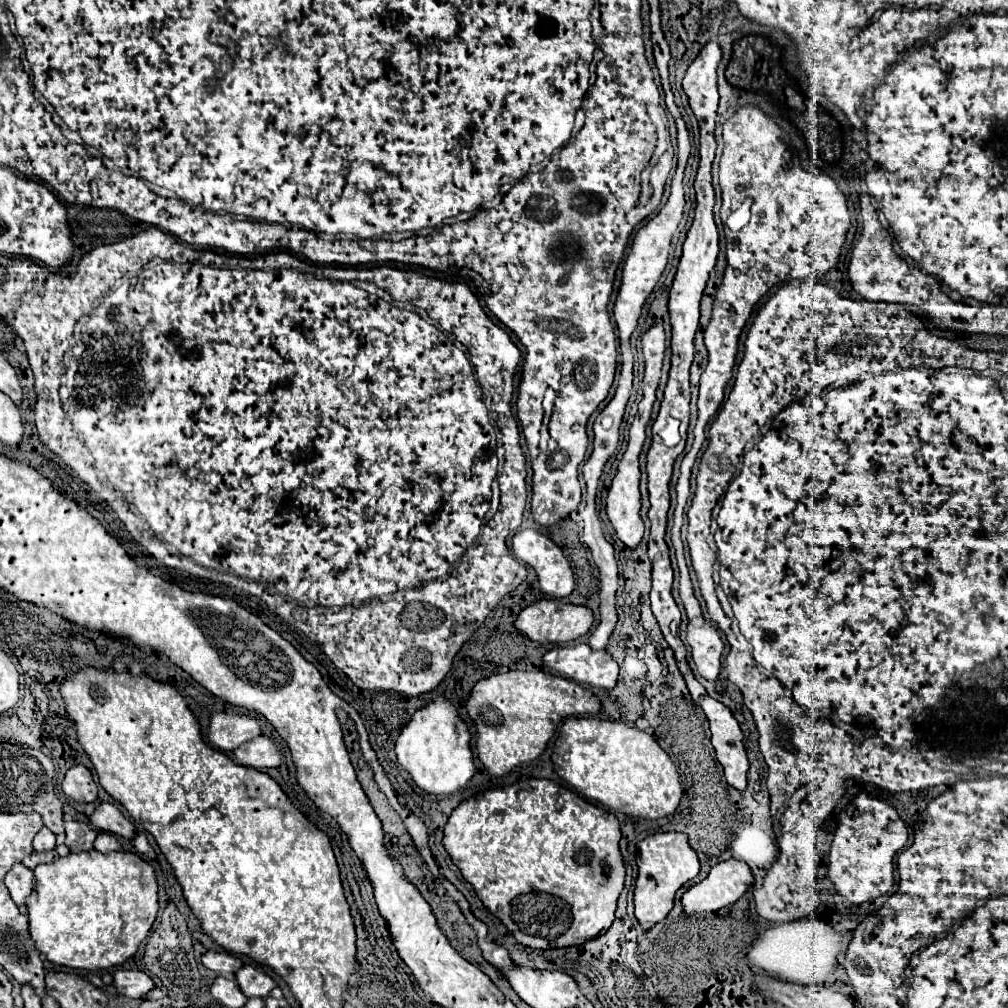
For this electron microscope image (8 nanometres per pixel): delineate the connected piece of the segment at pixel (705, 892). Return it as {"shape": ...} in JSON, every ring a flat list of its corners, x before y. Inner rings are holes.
{"shape":[[725,860,715,864,707,878,693,884,681,898,683,912,715,912,735,900,739,900,745,890,753,884,753,874,745,862]]}

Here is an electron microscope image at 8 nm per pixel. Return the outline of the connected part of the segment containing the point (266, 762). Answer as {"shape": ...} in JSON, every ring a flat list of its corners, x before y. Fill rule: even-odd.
{"shape":[[257,736,255,740,249,740,247,744,241,744,239,748,235,748,231,752,231,756,249,768,255,770,267,770,267,768,277,768,281,764,279,760,279,750,275,748,275,744,265,738,265,736]]}

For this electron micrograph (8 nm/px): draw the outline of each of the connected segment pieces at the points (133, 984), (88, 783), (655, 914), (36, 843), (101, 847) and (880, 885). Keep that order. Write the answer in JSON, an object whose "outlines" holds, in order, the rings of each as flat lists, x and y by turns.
{"outlines":[[[115,970,113,972,113,986,115,986,117,994,129,996,129,998,141,998,155,984,141,970]],[[75,764,67,770,63,778,63,792,73,800,83,802,95,802,97,800,97,786,93,782,93,774,87,766]],[[657,832,639,842,637,848,637,882,635,882,635,918,645,924,663,920,671,908,675,892,689,880,693,880,701,866,695,850,687,844,687,836,681,832]],[[41,828,35,838,33,838,33,848,37,852,43,852,43,850,53,850,55,848,55,834,49,830,49,828]],[[101,832,97,838,95,838,95,850,99,850,99,852,111,852,111,850,121,850,121,844,119,844,119,840,113,836,113,834,105,834,105,832]],[[863,792,863,798,861,794,855,796,849,808,841,810,841,822,837,822,829,850,827,878,851,904,875,900,893,888,893,856,907,844,908,838,907,826,899,818,897,810,887,802]]]}

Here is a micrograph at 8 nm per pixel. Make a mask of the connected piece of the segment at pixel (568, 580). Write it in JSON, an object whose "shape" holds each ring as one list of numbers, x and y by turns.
{"shape":[[533,528,519,530,511,540,511,548,521,562,537,572,543,594,555,600,563,600,573,592,575,580,571,566,563,556,563,550,545,534]]}

